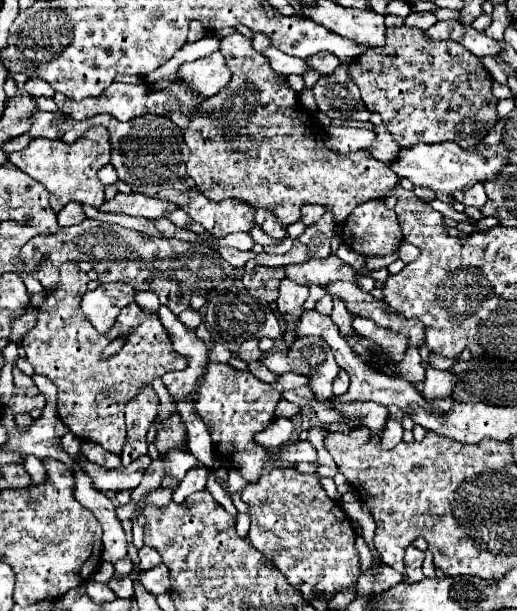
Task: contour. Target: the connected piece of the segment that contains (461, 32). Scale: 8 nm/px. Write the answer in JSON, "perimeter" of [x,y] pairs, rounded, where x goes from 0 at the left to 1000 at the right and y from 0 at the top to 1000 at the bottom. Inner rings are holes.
{"perimeter":[[[849,34],[826,51],[826,57],[834,64],[876,64],[876,67],[892,70],[903,83],[911,83],[915,90],[926,90],[926,93],[965,97],[965,87],[969,87],[965,67],[946,64],[930,51],[915,47],[911,41],[896,41],[888,34]]]}

